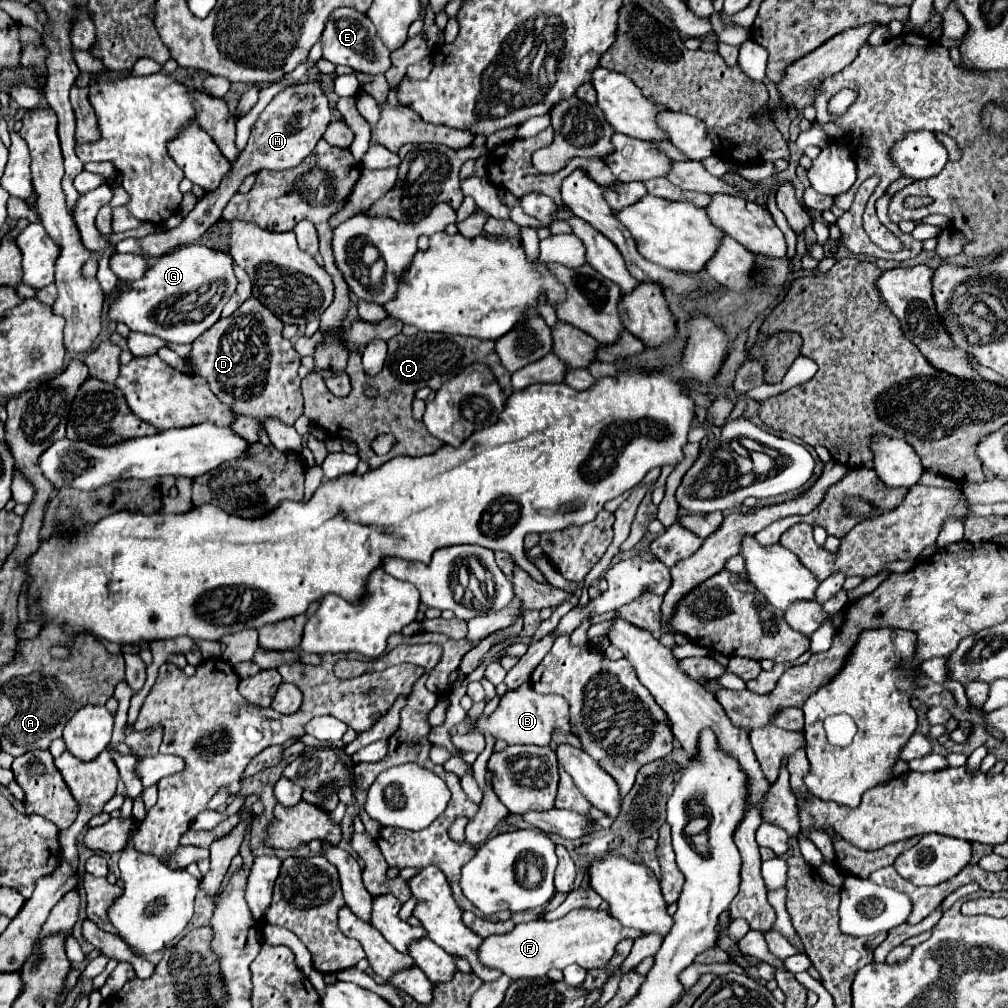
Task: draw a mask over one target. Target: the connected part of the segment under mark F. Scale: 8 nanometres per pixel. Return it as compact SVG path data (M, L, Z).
M581 907L573 909L557 921L537 919L529 923L519 923L507 935L487 937L479 949L479 959L491 969L501 969L511 979L543 977L549 969L565 969L571 963L577 963L589 971L605 967L615 953L615 945L621 939L635 941L639 937L643 937L643 931L623 927L615 917L611 917L609 911Z

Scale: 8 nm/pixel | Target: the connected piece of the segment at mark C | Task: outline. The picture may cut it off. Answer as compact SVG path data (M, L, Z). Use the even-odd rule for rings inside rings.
M421 331L413 337L397 335L389 341L389 353L387 353L383 371L375 377L365 373L357 349L349 355L347 373L351 375L351 385L353 385L349 397L339 399L339 397L331 395L331 391L325 389L321 375L317 375L317 373L311 373L309 377L305 377L301 383L303 397L305 397L305 415L313 421L315 427L325 429L331 437L353 441L359 449L357 451L359 457L369 463L369 469L381 467L391 457L423 457L423 455L435 453L445 443L441 443L437 437L433 437L427 429L423 429L423 425L419 421L415 421L411 417L411 403L415 399L415 391L421 387L441 389L441 385L445 381L453 379L457 371L461 371L465 365L471 365L475 361L493 367L493 373L497 375L501 387L511 385L511 373L501 365L493 341L477 341L475 337L453 337L453 335L425 333L425 331ZM363 385L377 387L379 397L375 397L375 399L365 397ZM381 433L391 433L397 439L395 447L383 457L379 457L371 451L371 441Z

